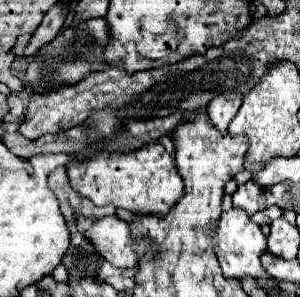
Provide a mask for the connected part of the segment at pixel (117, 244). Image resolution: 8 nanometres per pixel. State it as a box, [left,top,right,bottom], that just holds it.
[76,216,146,268]

